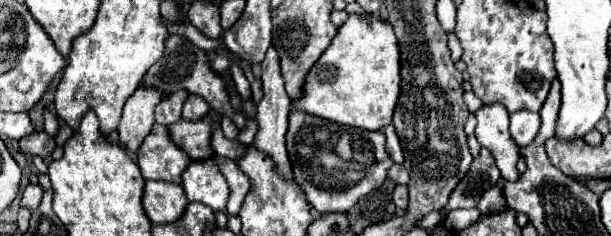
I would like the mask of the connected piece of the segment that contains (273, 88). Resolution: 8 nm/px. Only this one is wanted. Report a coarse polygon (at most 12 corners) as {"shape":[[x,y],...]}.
{"shape":[[270,45],[262,61],[254,147],[292,179],[286,153],[290,97]]}

